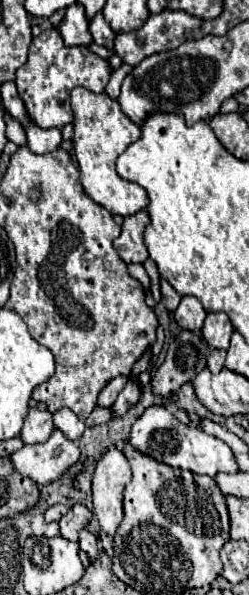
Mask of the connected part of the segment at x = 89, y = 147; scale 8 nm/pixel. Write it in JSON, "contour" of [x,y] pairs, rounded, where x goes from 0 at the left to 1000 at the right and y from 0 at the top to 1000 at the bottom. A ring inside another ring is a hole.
{"contour":[[[301,146],[285,153],[285,180],[293,180],[293,257],[325,287],[325,314],[357,328],[365,338],[414,345],[454,361],[534,361],[590,348],[598,334],[574,314],[550,308],[502,308],[462,287],[462,267],[518,247],[518,240],[550,237],[566,220],[558,213],[486,187],[478,173],[446,166],[430,156],[365,156],[341,146]]]}

